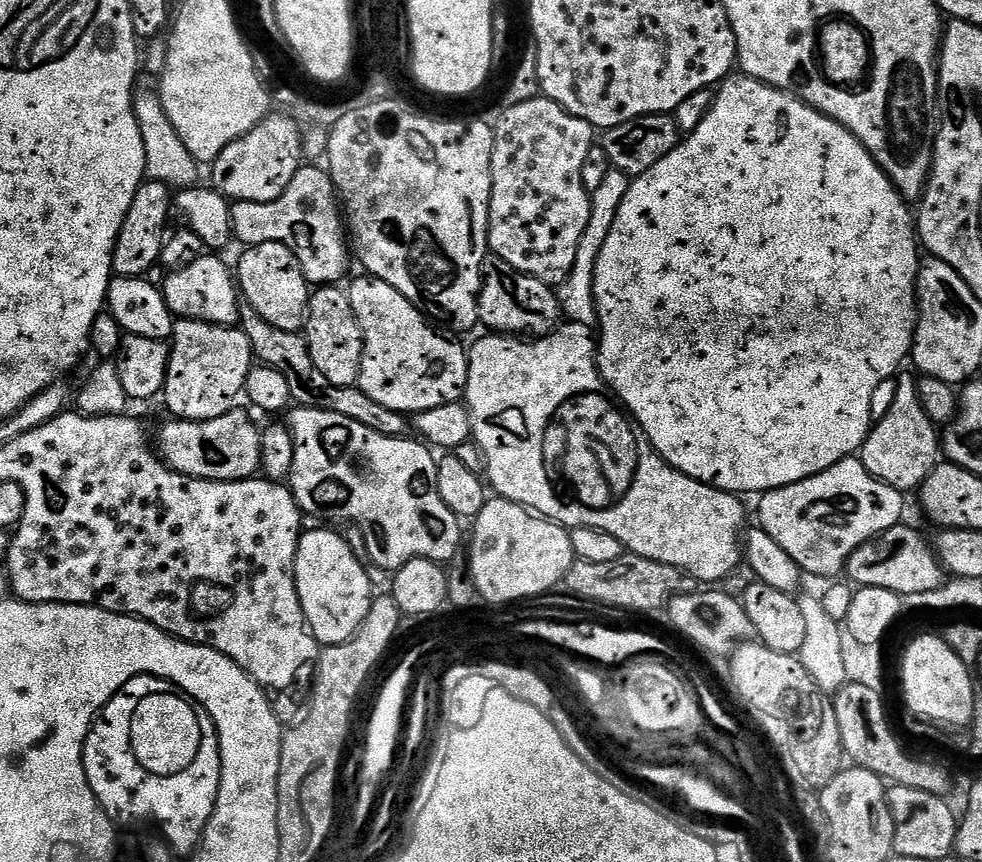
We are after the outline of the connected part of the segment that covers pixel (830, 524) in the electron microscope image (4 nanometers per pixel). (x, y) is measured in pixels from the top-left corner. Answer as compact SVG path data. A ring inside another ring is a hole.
M858 458L838 462L830 470L797 484L765 492L759 500L759 527L798 562L801 573L812 576L839 577L836 575L845 571L850 554L858 546L905 519L905 493L874 479Z

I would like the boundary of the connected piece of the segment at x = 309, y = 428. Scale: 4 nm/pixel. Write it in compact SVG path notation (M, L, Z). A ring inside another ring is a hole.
M296 406L287 416L288 430L294 438L294 466L290 487L296 505L305 517L317 516L320 522L349 520L357 524L360 536L364 539L364 548L368 551L367 559L385 568L388 574L395 574L411 560L451 562L454 554L461 551L462 524L450 506L442 502L442 494L438 494L438 460L429 445L416 438L383 436L362 426L362 422L342 418L342 414L326 410Z

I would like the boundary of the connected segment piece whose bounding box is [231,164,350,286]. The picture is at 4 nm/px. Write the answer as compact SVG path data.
M301 165L293 181L274 202L235 201L231 205L232 231L243 247L265 245L266 242L286 245L300 264L309 285L334 286L346 274L350 248L332 177L327 169L316 166Z

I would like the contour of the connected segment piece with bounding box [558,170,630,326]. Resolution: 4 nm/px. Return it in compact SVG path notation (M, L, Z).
M610 170L605 180L598 185L598 190L590 193L590 222L586 222L586 230L582 233L582 242L578 242L578 255L574 258L574 270L558 286L560 311L573 324L597 323L596 299L594 298L594 266L598 262L598 254L602 254L602 245L606 242L606 234L610 234L610 226L614 226L614 218L618 218L618 206L622 206L622 198L626 198L630 178L625 172Z

